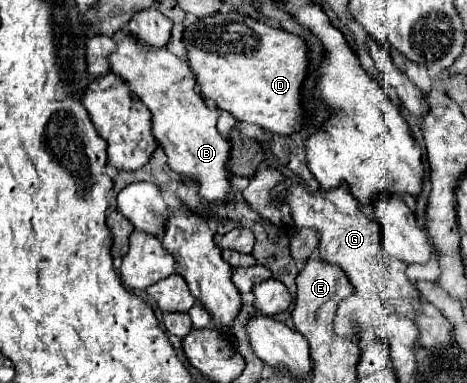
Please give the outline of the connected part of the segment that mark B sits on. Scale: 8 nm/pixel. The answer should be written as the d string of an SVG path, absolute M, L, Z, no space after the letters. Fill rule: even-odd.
M131 35L117 41L117 51L109 61L113 73L125 79L129 89L153 113L153 133L167 153L169 167L183 177L195 179L201 199L227 205L231 201L231 171L227 169L231 145L217 131L217 111L195 89L195 73L167 49L147 51Z

